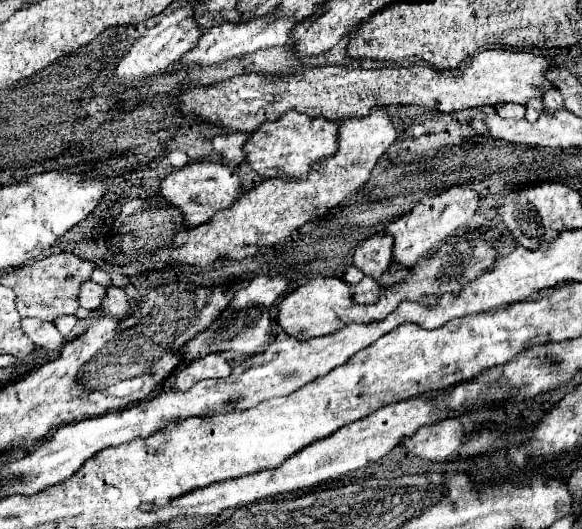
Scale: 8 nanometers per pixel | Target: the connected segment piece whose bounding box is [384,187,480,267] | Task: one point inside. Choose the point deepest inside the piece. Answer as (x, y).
(415, 234)

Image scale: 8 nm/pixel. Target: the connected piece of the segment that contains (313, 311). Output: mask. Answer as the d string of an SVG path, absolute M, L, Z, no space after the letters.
M318 277L308 281L306 285L300 285L282 299L282 303L278 305L278 325L282 327L284 333L300 341L308 341L320 335L330 335L332 331L344 327L336 319L334 307L350 307L350 305L352 305L352 295L348 283L344 283L338 277Z

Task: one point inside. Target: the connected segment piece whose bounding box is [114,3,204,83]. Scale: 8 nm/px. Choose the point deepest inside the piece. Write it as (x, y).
(177, 33)

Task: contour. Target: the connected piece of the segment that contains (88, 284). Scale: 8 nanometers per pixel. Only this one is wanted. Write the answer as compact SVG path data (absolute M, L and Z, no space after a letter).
M88 279L88 281L84 281L84 283L80 285L78 303L80 303L80 307L94 311L94 309L100 307L104 295L106 295L106 289L104 289L102 285L98 285L98 283L94 283L94 281Z

